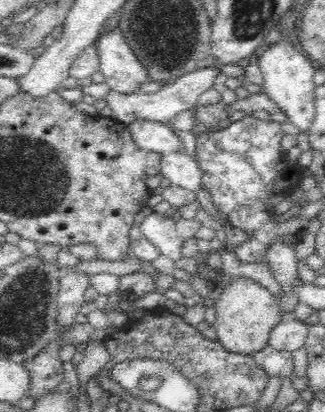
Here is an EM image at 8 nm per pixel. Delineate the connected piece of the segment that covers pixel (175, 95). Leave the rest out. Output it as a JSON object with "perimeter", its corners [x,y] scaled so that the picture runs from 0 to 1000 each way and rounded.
{"perimeter":[[[662,160],[594,170],[594,175],[563,180],[538,199],[508,204],[502,214],[474,226],[422,223],[378,228],[335,216],[314,240],[323,243],[326,257],[335,257],[348,269],[345,286],[375,296],[382,303],[443,289],[492,296],[523,308],[523,291],[532,291],[545,277],[557,277],[563,267],[588,267],[588,262],[603,257],[603,248],[612,243],[618,228],[637,223],[643,214],[655,214],[662,189],[668,189],[674,175],[674,165]]]}

